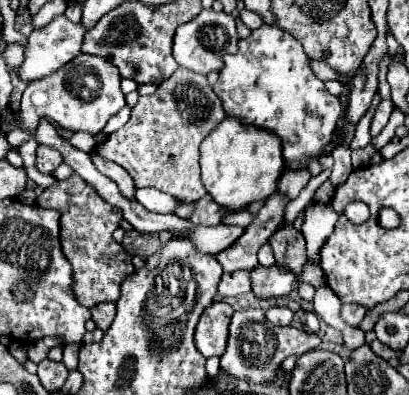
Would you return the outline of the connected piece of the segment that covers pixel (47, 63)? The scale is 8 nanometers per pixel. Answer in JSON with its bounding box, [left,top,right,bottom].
[20,16,86,82]

